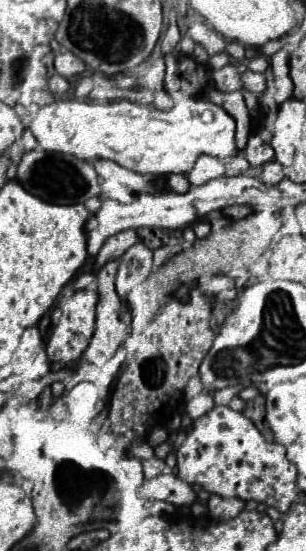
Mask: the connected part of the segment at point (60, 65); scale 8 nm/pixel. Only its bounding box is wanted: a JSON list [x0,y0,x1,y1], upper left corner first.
[55,52,85,78]

